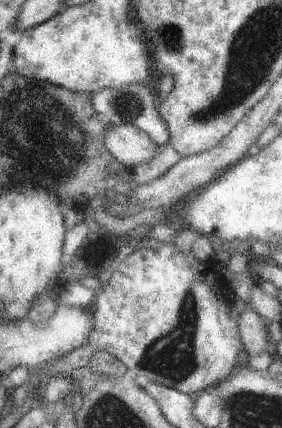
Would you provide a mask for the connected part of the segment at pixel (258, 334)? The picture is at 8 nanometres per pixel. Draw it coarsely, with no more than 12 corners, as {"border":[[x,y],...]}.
{"border":[[247,302],[238,320],[239,339],[247,356],[266,348],[264,318]]}

